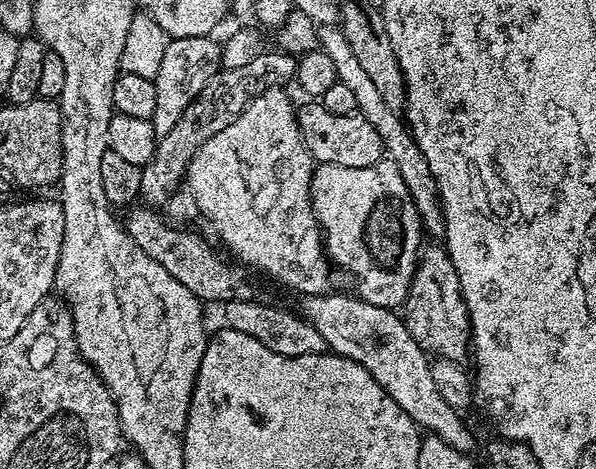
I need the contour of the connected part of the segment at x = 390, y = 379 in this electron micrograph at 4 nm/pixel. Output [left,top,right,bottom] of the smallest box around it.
[325,293,474,451]

